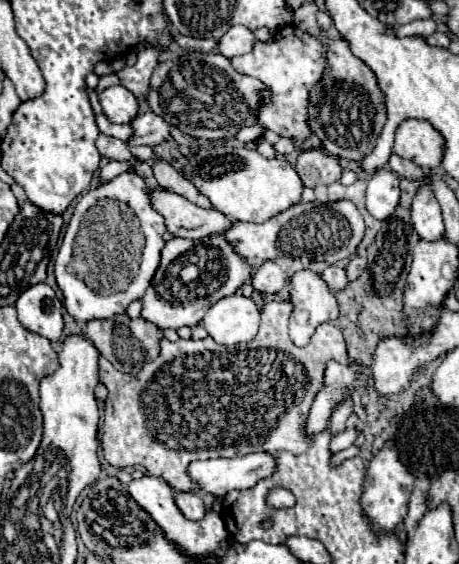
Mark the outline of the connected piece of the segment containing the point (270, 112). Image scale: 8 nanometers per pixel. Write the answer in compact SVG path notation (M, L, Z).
M286 25L274 35L272 43L256 41L254 49L246 55L234 57L232 65L236 71L260 79L270 87L270 93L264 95L258 123L266 129L278 133L280 137L290 137L296 141L304 141L310 133L308 127L308 91L322 77L326 69L324 47L318 39L310 37L302 29L294 25Z

